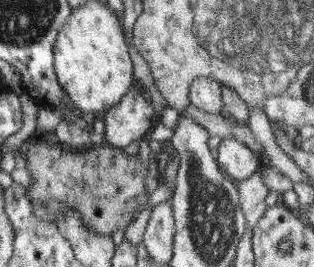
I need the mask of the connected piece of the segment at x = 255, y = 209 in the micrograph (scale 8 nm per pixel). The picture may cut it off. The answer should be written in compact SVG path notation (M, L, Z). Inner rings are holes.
M264 161L251 176L240 181L237 187L240 195L240 206L246 219L248 231L252 231L268 208L265 204L265 197L267 197L269 189L262 180L262 170L267 166L267 161Z

